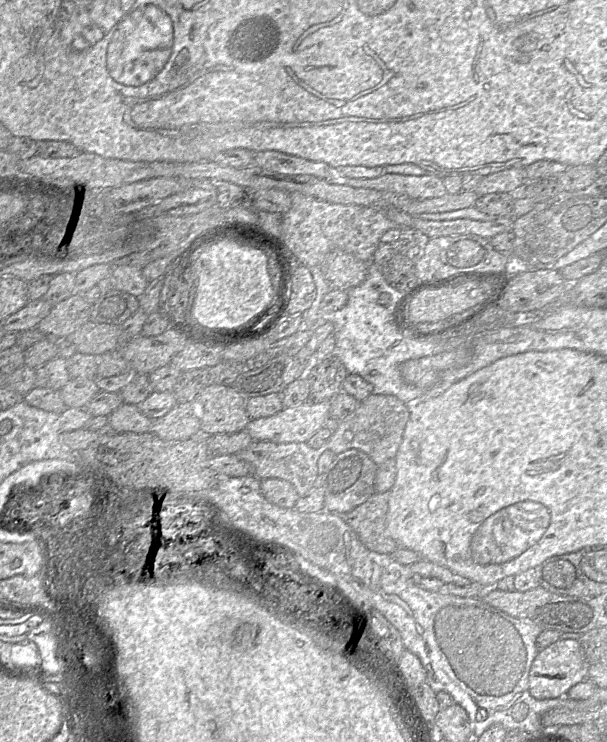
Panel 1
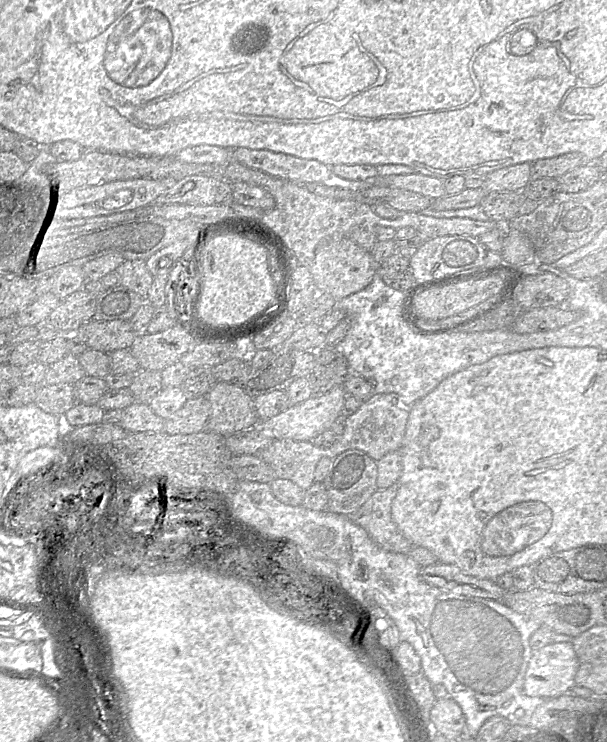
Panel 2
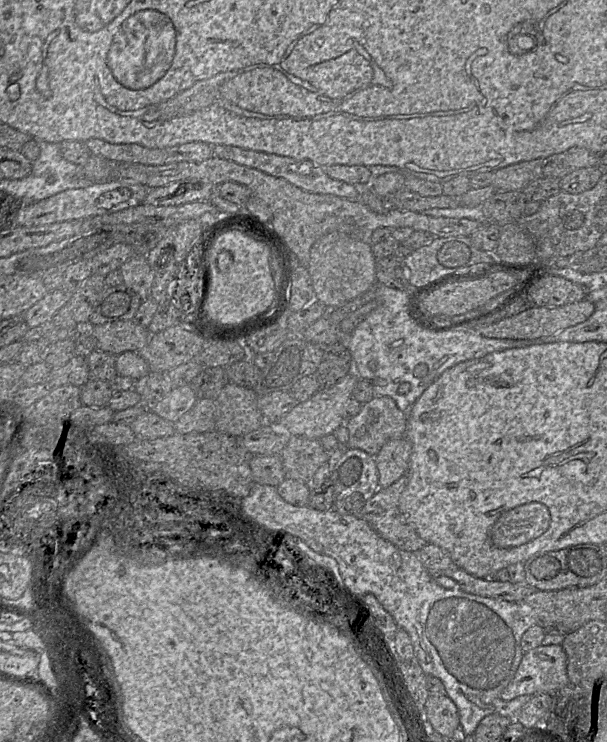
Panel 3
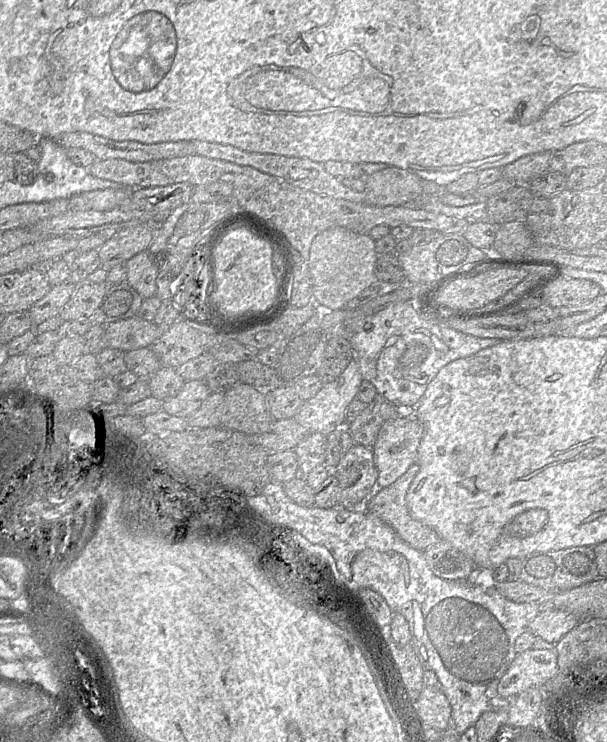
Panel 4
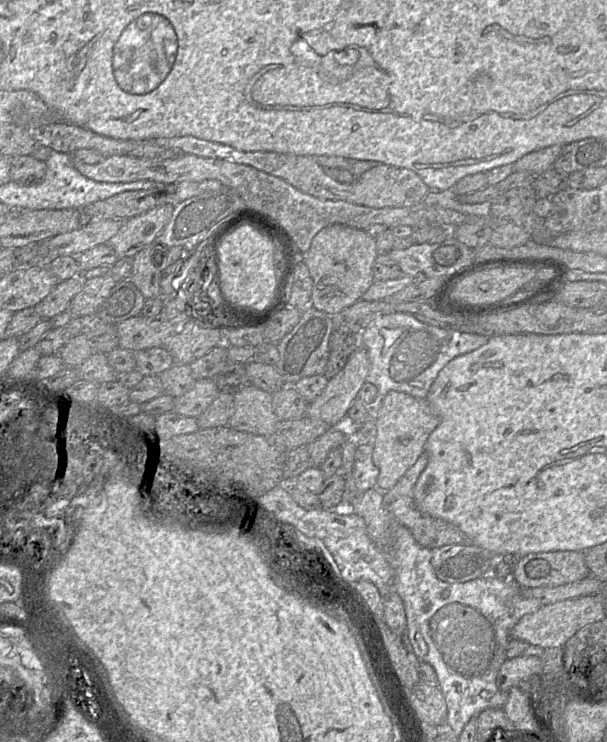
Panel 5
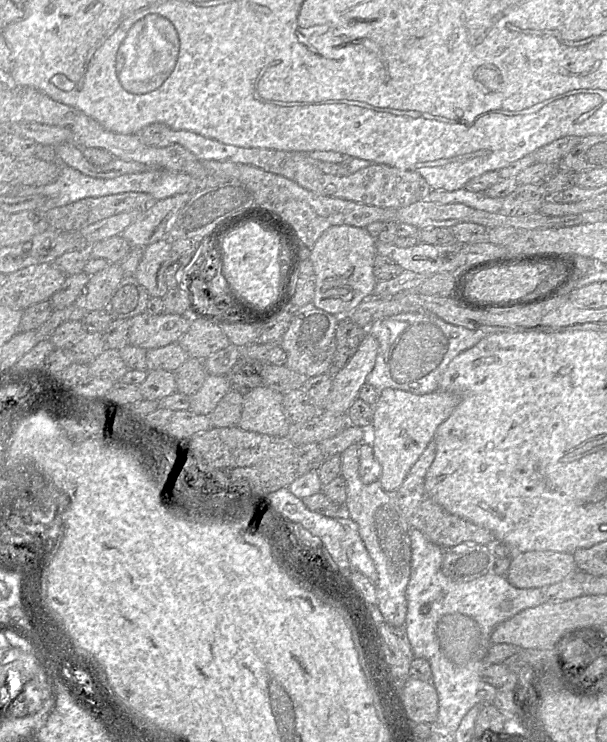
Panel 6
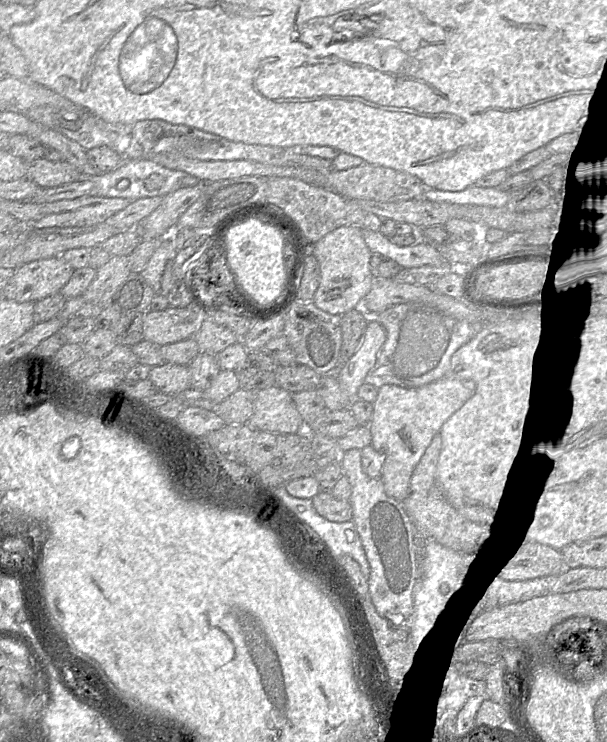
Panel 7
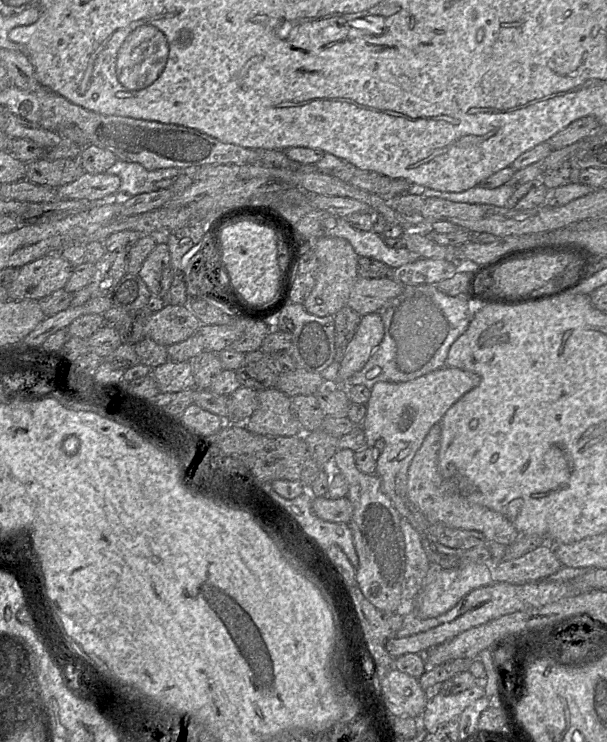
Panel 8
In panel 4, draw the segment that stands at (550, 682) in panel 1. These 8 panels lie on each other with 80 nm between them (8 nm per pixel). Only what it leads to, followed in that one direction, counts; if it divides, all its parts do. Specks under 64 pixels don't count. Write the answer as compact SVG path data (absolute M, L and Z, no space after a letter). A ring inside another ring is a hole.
M529 649L517 654L499 681L497 691L501 697L518 696L521 692L542 687L558 673L554 649Z

